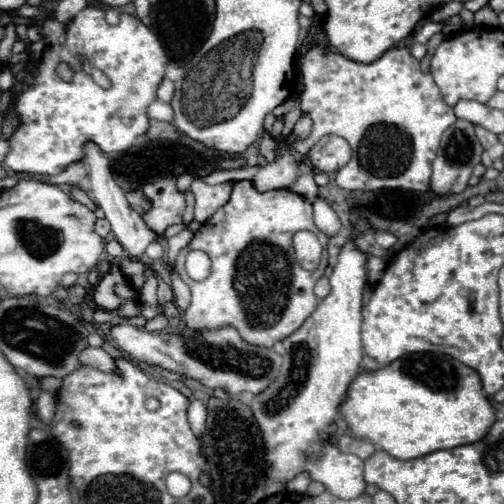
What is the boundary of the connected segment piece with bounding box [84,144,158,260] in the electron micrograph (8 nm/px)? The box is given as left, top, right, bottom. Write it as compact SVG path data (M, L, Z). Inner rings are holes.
M88 144L88 148L84 148L84 162L90 168L90 182L92 182L92 192L94 192L94 202L98 208L104 210L106 220L112 226L112 234L116 236L116 240L122 244L124 252L132 258L132 260L140 260L146 246L154 240L158 240L158 236L146 228L142 216L130 208L124 190L114 182L112 172L110 172L110 160L108 156L104 156L104 152L100 152L100 148L96 148L96 144Z

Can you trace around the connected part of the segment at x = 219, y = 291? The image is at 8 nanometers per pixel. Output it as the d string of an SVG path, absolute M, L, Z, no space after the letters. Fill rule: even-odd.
M242 180L234 184L232 196L226 206L222 206L208 224L202 224L200 230L194 234L192 242L180 250L176 258L176 272L180 278L190 286L192 302L190 308L184 312L184 320L188 328L202 330L202 328L222 328L224 324L232 324L248 344L272 348L276 342L288 338L304 320L316 310L318 298L314 296L312 288L316 280L324 274L324 268L318 268L314 272L308 272L300 268L300 264L294 258L294 244L292 238L300 230L310 230L316 236L322 238L322 244L326 246L326 236L316 228L312 220L312 204L308 204L302 196L290 192L290 190L270 190L270 192L258 192L252 182ZM190 250L204 250L212 260L212 272L206 280L194 282L188 278L184 270L184 258Z

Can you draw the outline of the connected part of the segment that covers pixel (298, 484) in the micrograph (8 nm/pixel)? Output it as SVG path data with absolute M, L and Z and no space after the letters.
M298 474L294 480L290 480L288 490L290 490L292 494L304 494L304 492L306 492L306 488L308 488L308 484L310 484L308 474Z

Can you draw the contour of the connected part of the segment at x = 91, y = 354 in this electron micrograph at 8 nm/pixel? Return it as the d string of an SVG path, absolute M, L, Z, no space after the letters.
M84 348L84 352L80 352L80 364L104 370L104 372L114 372L114 360L112 356L108 356L102 348Z

